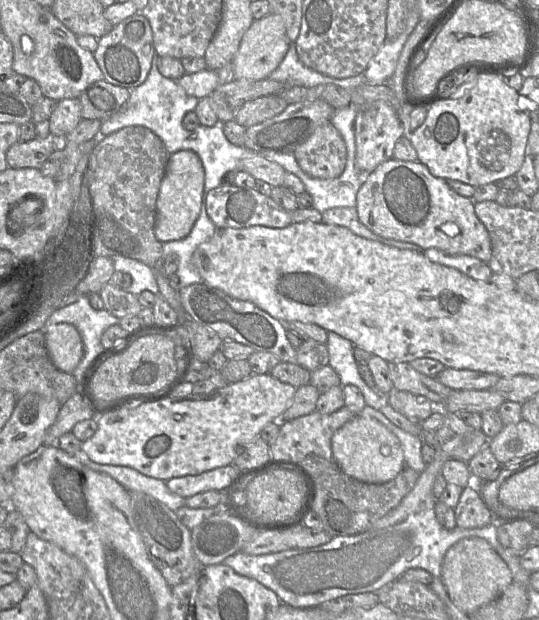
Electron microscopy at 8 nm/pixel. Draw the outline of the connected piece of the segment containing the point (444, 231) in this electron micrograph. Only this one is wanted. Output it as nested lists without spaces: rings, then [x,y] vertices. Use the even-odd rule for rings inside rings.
[[[391,158],[364,176],[357,193],[358,218],[373,233],[387,239],[416,244],[423,250],[437,248],[445,254],[468,255],[489,263],[492,245],[489,233],[477,217],[472,199],[457,194],[445,179],[433,176],[421,162]]]

